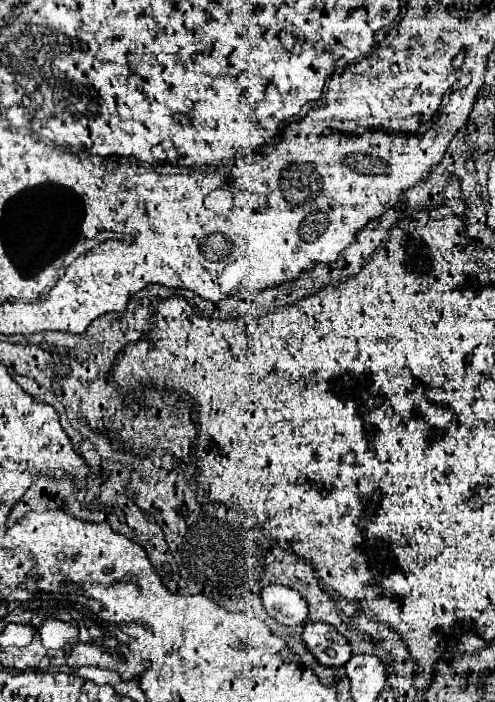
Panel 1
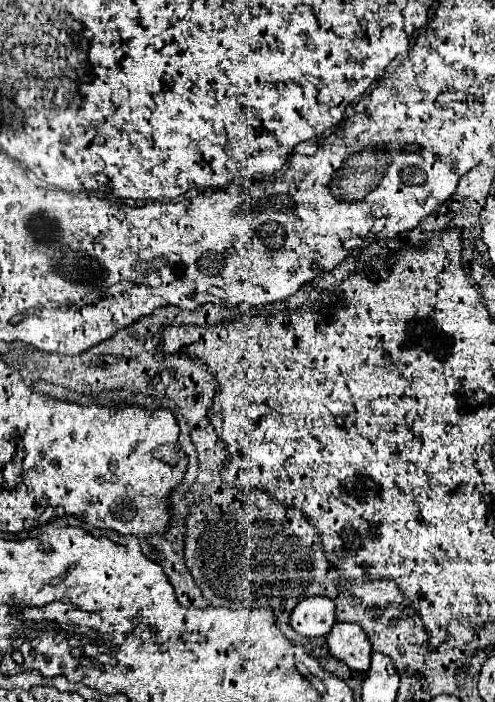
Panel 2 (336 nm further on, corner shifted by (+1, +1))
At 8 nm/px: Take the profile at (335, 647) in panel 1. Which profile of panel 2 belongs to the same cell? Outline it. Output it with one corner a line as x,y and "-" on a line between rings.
338,622
330,636
326,636
330,654
336,660
342,660
346,666
350,666
356,672
366,672
370,668
370,656
372,646
368,642
366,632
358,624
344,624

